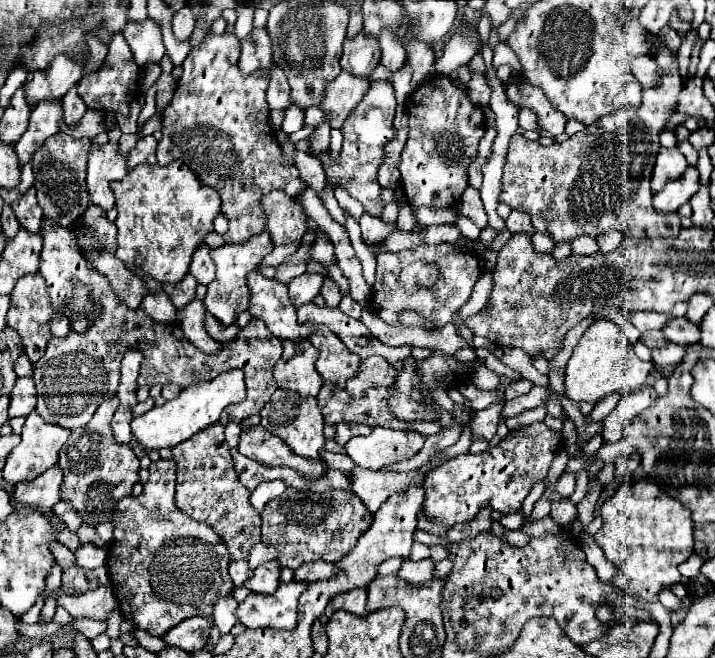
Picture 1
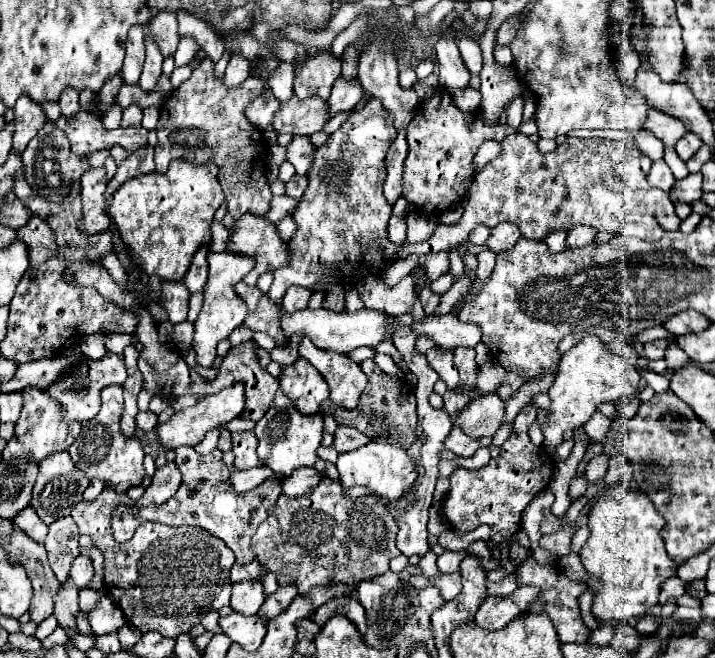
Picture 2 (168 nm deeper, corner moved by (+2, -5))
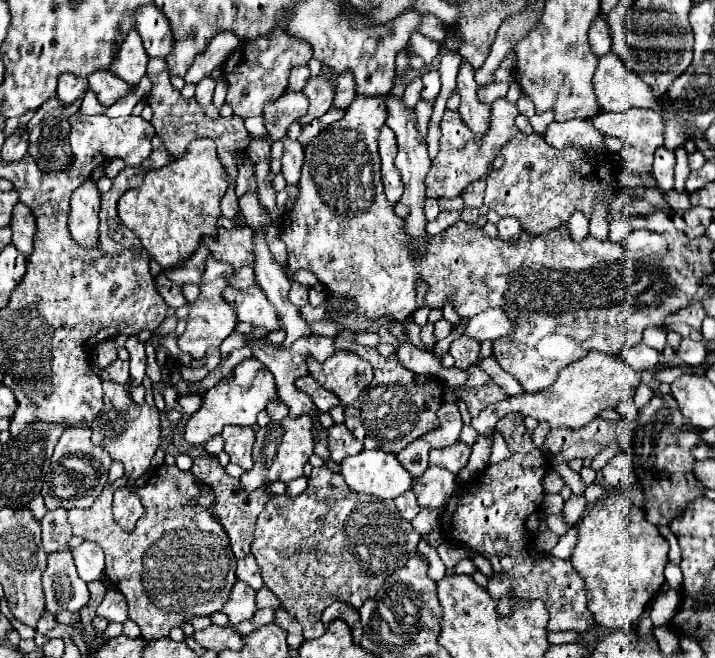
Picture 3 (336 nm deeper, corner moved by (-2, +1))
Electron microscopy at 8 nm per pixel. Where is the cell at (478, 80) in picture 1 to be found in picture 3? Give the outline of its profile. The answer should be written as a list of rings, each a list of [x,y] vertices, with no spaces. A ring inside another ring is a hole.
[[[464,60],[458,72],[458,94],[460,94],[458,114],[466,122],[466,126],[476,134],[476,140],[480,140],[490,126],[490,106],[478,100],[476,96],[478,84],[474,76],[474,68]]]

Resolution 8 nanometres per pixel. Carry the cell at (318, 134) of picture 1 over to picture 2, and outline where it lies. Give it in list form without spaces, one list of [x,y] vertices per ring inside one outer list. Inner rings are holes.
[[[294,136],[294,140],[288,144],[288,162],[296,168],[296,174],[306,174],[308,166],[314,162],[316,146],[310,142],[308,136]]]

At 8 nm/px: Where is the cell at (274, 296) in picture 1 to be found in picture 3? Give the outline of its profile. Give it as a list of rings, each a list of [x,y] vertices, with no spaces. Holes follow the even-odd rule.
[[[256,284],[250,286],[248,290],[236,290],[228,286],[222,292],[222,296],[236,312],[238,322],[250,322],[254,326],[278,330],[276,310],[272,310],[272,304],[268,302],[268,298],[264,298],[262,290]]]

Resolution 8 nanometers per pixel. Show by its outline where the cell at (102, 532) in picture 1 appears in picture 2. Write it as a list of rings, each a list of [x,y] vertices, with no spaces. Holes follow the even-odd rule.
[[[64,516],[56,522],[52,522],[52,526],[50,526],[44,546],[48,550],[50,568],[54,570],[56,578],[60,582],[68,580],[70,564],[80,554],[78,552],[78,536],[80,536],[80,532],[76,528],[76,522],[70,516]]]

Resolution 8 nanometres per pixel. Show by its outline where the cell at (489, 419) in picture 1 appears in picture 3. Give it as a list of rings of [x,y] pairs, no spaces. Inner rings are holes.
[[[452,444],[446,448],[434,448],[430,450],[430,464],[442,466],[452,474],[458,474],[460,468],[468,464],[472,448],[468,444]]]

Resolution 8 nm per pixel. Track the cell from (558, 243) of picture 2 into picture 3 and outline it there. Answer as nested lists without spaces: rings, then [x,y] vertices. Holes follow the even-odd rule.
[[[576,212],[576,214],[572,214],[568,228],[570,228],[570,234],[574,240],[582,240],[588,236],[588,218],[584,214]]]

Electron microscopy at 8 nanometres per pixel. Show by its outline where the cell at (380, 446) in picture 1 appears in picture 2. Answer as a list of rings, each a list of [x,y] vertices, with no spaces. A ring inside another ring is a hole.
[[[368,442],[366,446],[358,448],[356,452],[346,452],[338,456],[338,472],[340,480],[346,486],[366,486],[380,496],[388,498],[400,498],[400,494],[416,480],[416,464],[408,456],[408,450],[402,448],[400,444],[390,444],[390,442]]]

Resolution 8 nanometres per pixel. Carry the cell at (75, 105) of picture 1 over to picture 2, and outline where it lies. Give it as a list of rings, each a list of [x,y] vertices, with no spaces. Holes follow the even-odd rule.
[[[66,88],[58,100],[62,116],[64,118],[72,118],[76,116],[76,112],[80,112],[80,102],[78,102],[78,90],[74,88]]]

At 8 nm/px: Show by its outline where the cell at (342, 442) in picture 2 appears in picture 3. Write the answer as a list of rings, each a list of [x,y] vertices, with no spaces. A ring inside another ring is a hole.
[[[334,424],[328,430],[328,450],[330,458],[340,464],[346,456],[354,456],[362,450],[362,442],[352,436],[352,432],[344,424]]]

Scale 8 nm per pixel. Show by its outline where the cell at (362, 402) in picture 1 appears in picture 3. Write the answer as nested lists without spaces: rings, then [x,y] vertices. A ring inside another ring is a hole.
[[[350,330],[338,332],[336,350],[346,350],[346,346],[342,346],[346,342],[348,342],[350,350],[360,354],[374,368],[374,378],[372,378],[370,386],[360,394],[360,408],[358,410],[346,408],[346,412],[344,412],[346,428],[356,436],[356,440],[360,440],[364,444],[364,448],[368,448],[368,450],[380,448],[384,452],[398,454],[404,446],[408,446],[410,442],[418,440],[426,432],[434,430],[434,426],[438,426],[436,410],[442,404],[446,386],[442,388],[442,382],[436,376],[414,374],[408,368],[404,368],[396,356],[384,358],[376,348],[358,344]]]

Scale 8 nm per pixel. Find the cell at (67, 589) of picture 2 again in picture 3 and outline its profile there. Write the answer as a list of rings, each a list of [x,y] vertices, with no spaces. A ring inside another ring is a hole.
[[[58,550],[58,554],[48,556],[48,568],[42,582],[48,612],[78,612],[90,598],[86,582],[76,572],[70,550]]]

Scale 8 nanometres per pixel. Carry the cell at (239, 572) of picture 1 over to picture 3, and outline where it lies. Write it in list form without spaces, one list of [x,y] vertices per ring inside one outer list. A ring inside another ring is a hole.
[[[248,554],[244,560],[238,560],[238,572],[236,572],[236,576],[238,576],[238,580],[246,582],[254,590],[260,590],[264,586],[260,570],[258,570],[256,560],[252,558],[252,554]]]

